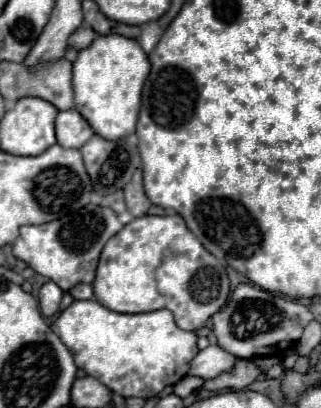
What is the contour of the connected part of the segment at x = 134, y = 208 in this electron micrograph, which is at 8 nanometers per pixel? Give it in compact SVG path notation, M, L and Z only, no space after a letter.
M137 169L133 173L133 179L123 187L125 191L125 203L127 203L127 209L133 217L143 217L143 215L165 215L167 211L153 205L145 191L143 191L143 173L141 169Z

